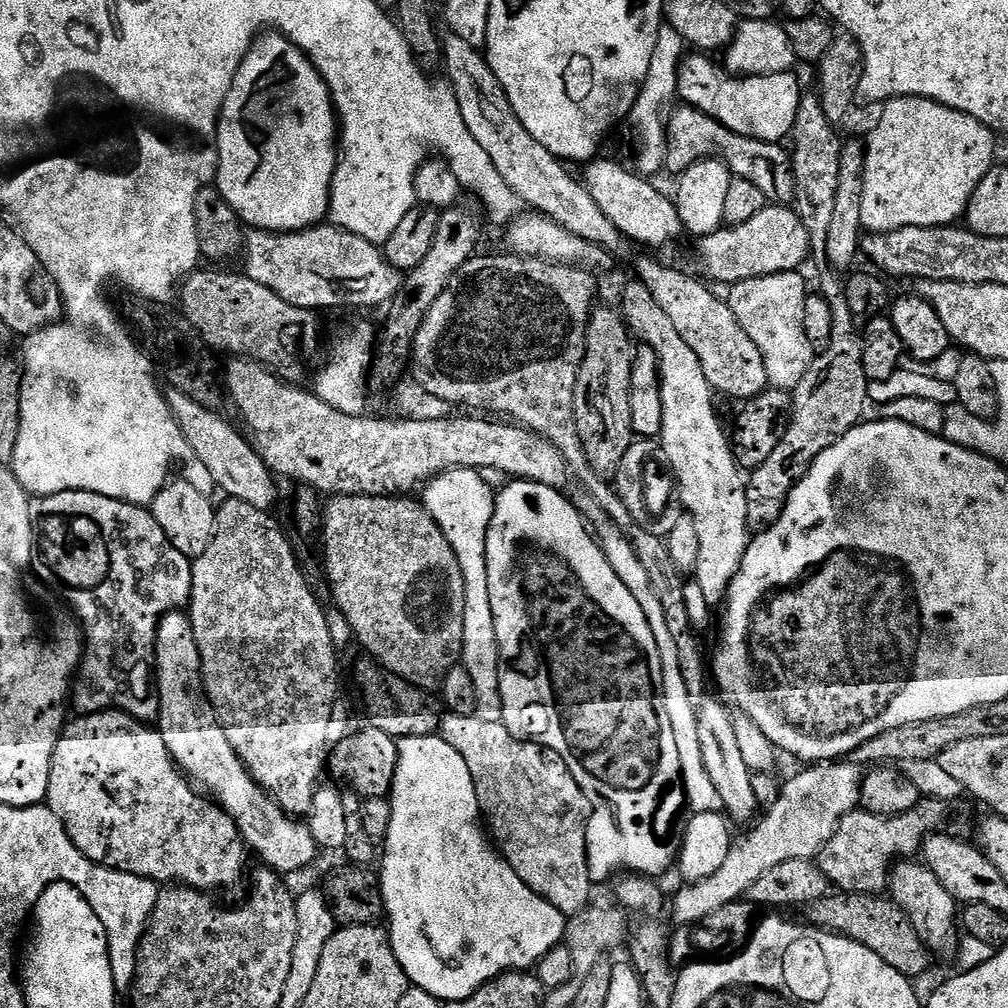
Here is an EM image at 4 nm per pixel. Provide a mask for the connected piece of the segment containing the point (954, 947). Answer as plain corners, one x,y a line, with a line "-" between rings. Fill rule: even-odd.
905,858
892,865
888,892
892,901
910,918
933,957
940,959
941,956
948,960
957,955
962,939
958,931
958,901
952,897
950,890
946,890
946,886
942,886
942,882
938,882
938,878
934,878
934,870
930,870
919,859

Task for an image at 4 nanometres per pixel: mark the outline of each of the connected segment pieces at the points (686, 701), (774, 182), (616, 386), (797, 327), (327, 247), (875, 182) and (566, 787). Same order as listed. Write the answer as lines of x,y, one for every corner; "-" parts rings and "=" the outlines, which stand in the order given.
580,490
574,496
574,503
580,515
594,529
594,535
600,545
600,549
606,554
606,562
610,562
610,570
618,574
622,580
622,586
638,598
638,606
642,606
642,614
646,614
646,622
654,634
654,642
658,642
658,654
662,658
662,694
666,702
666,715
670,717
670,727
674,730
674,743
678,746
678,762
680,763
680,774
684,781
684,794
686,804
693,813
717,811
718,801
714,782
710,782
710,774
706,774
706,762
702,758
702,746
698,738
698,722
700,713
690,702
690,694
686,691
686,681
682,679
682,670
678,667
678,645
674,642
674,637
670,634
666,623
666,613
658,603
658,597
650,586
650,577
642,567
642,562
638,562
638,556
628,537
611,518
604,513
602,506
594,502
588,493
=
681,103
669,111
666,127
668,145
664,166
669,173
672,171
673,174
679,174
685,172
690,166
694,166
699,160
719,158
730,169
735,179
745,180
751,182
753,186
758,186
758,190
762,190
762,194
766,194
770,202
788,206
795,201
796,179
792,169
792,158
789,149
783,143
734,134
710,114
691,108
686,103
=
593,307
588,323
584,361
578,370
574,390
574,414
582,450
586,450
591,468
601,479
613,479
616,465
622,460
634,441
630,422
630,390
636,357
634,339
623,315
615,307
=
799,271
770,274
762,278
739,280
731,285
726,299
730,310
734,310
734,318
738,318
738,326
750,334
750,342
762,350
762,358
766,362
766,378
773,388
791,390
802,382
806,370
810,370
814,359
814,349
806,338
804,311
806,298
810,288
804,285
=
321,222
315,228
304,228
301,232
261,232
252,230
244,237
244,251
242,261
244,260
243,275
250,277
254,282
262,282
266,290
274,290
278,298
290,302
290,306
298,306
309,310
321,310
320,308
380,308
388,306
393,299
402,291
405,277
390,262
382,251
381,245
371,244
366,238
358,238
358,234
350,234
350,230
342,230
337,224
331,222
=
903,96
897,100
889,100
879,109
880,121
876,124
876,129
869,134
866,139
866,151
864,153
864,193
862,194
862,225
869,233
893,232
906,226
922,226
923,228
943,228
957,223
956,220
965,215
968,211
968,203
972,195
978,190
978,182
986,178
986,174
994,167
996,156
997,133
991,128
987,128
978,118
970,118
970,114
962,114
945,104
939,104
926,98
917,96
=
445,715
440,721
439,735
450,742
462,758
466,758
466,766
470,766
470,774
474,778
481,817
514,874
518,874
518,878
522,878
534,894
546,898
546,902
553,904
565,917
576,916
589,907
593,903
594,881
590,878
586,830
592,817
592,803
586,798
582,786
578,786
574,774
570,774
570,766
566,766
564,759
541,744
516,740
504,723
486,722
476,715

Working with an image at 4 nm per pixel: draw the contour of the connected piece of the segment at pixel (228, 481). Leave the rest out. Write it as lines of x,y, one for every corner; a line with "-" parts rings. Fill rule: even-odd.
175,390
167,393
168,405
186,438
190,442
190,450
210,470
210,478
214,478
217,489
225,497
246,502
257,513
264,514
276,504
276,484
274,474
262,462
262,458
253,450
252,441
235,423
223,420
219,411
194,402
182,392

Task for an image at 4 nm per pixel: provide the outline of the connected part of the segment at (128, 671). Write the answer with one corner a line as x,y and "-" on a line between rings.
63,492
62,494
38,496
33,499
30,506
30,518
36,531
36,550
34,553
36,576
42,583
49,584
65,600
61,601
65,605
70,606
71,611
75,613
79,623
82,625
82,635
86,641
86,647
78,669
78,679
70,689
71,707
81,716
115,710
130,714
135,720
159,721
160,695
156,693
154,683
156,631
163,616
167,616
169,612
183,609
188,601
192,599
192,560
189,557
183,556
178,550
174,550
170,538
166,538
162,526
158,526
158,522
152,517
152,513
147,507
138,504
127,504
125,500
106,498
102,494
94,494
93,492

